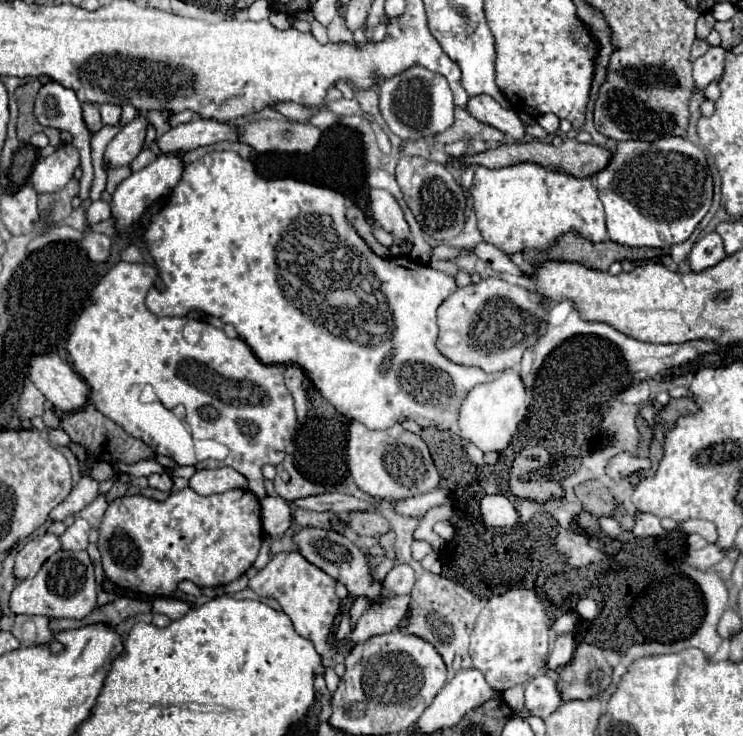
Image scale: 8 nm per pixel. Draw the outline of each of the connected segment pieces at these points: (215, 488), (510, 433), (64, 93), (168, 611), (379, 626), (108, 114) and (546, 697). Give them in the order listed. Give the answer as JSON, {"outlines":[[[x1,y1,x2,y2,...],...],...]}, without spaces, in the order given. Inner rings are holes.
{"outlines":[[[221,466,215,470,197,472,189,480,189,486,201,496,209,496,209,494,221,494,221,492,227,492,233,488,247,488,247,480,233,468]],[[505,370,493,382,479,384,467,394,461,406,461,414,459,414,461,440,467,444,475,444,483,452,501,452,509,446,511,438,515,436,525,416,527,416,525,386,515,370]],[[49,82,41,86,37,100,35,100,35,116,43,126,51,126,57,130,69,130,73,134,73,144,79,148,81,154,81,170,83,176,79,180,79,198,85,200,89,196,91,180,93,180,93,166,91,166,91,150,89,150,89,136,91,132,85,128,81,104,73,90,63,88,57,82],[47,98,55,98,55,116,47,114]],[[157,598,153,600,153,612,165,614,171,620,179,620,189,612,189,604,177,598]],[[409,594,407,596,393,596,393,600,383,600,379,604,369,604,365,614,359,618,357,628,349,634,353,642,365,642,371,636,393,632,399,628,399,622,407,616]],[[103,104,103,106,101,106,101,118,103,118,103,124,107,124,107,126,119,124,119,118,121,118,121,106,115,106,115,104]],[[539,674,537,678,533,678,527,684,527,688,525,688,525,708,535,712,537,716,547,718,549,714,553,714,561,706,563,706,561,692,557,692,557,684,549,676]]]}

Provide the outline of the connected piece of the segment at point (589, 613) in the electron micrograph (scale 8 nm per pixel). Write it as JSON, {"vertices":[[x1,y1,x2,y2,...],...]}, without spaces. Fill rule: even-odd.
{"vertices":[[590,598,581,599,576,606,579,616,587,621,593,621,599,614,599,607,597,603]]}

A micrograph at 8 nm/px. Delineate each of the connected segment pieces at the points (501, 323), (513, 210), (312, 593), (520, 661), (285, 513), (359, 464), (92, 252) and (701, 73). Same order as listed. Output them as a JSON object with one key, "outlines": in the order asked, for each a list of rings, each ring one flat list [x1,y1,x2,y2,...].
{"outlines":[[[483,278,451,294,437,310,439,352,455,364,479,366,485,372,499,374,505,368,517,368,527,348,533,348,547,332,549,310,541,298,503,278]],[[515,164,505,168,475,168,473,200,483,240,507,256,523,250,545,250,557,236,575,232,591,242,607,238,605,212,591,180,577,180,565,172,547,170,539,164]],[[297,550,275,554,271,562,263,570,259,570,257,576,253,576,249,582,255,594,263,598,275,598,281,610,291,618,295,632,307,638,315,646,317,654,321,656,321,664,325,668,323,676,329,692,333,692,339,684,339,676,335,674,335,664,345,660,345,654,333,644,331,638,333,620,341,610,341,600,335,594,335,584,337,582,327,572,323,572,315,564,309,564,309,560,305,560,305,556,301,556,301,552]],[[513,588,505,594,481,599,481,614,471,634,473,666,483,672,487,684,497,692,525,684,545,668,549,630,551,618,547,616,543,600,533,590]],[[265,496,260,500,261,523,265,534,279,536,283,534,291,524,291,508,279,496]],[[353,422,349,428,347,459,355,484,373,498,411,498,439,486,439,472,427,444,421,436,405,430,401,424,387,430,367,430,361,422]],[[87,234,81,246,87,250,87,256,93,262,107,262,111,254,111,238,105,234]],[[713,46,693,62,693,78,695,78,697,90,707,88,711,82,721,82,721,76,725,70,725,56,727,56,727,50,723,46]]]}

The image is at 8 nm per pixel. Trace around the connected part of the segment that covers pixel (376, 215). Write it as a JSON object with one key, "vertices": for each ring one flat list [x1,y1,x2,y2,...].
{"vertices":[[371,190,371,216,387,232,397,238,409,238,409,224,403,218,403,210,387,190]]}

